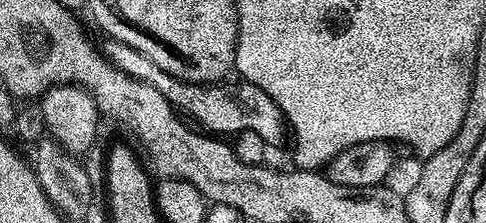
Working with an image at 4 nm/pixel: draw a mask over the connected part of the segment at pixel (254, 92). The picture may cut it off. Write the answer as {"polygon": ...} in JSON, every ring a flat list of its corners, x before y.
{"polygon":[[107,38,101,46,101,53,116,69,135,78,138,82,149,84,169,100,169,104,175,107,180,115,186,116,196,127,210,132,215,136,236,136,243,132,257,132,258,136,274,148,285,142,285,123,283,114,261,88,242,80,220,80,213,83,186,82,169,72,165,68,157,68,149,56,137,52,137,48,129,48,129,44,119,42,115,38]]}

